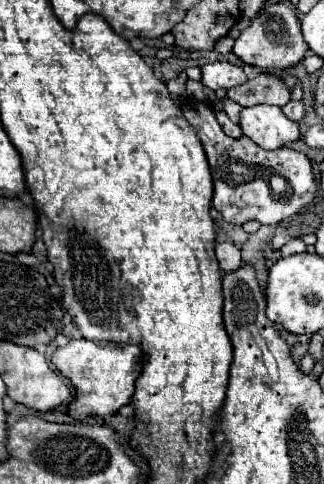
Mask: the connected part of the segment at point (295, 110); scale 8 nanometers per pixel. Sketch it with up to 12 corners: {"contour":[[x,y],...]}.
{"contour":[[289,100],[281,110],[291,120],[303,120],[307,104]]}

